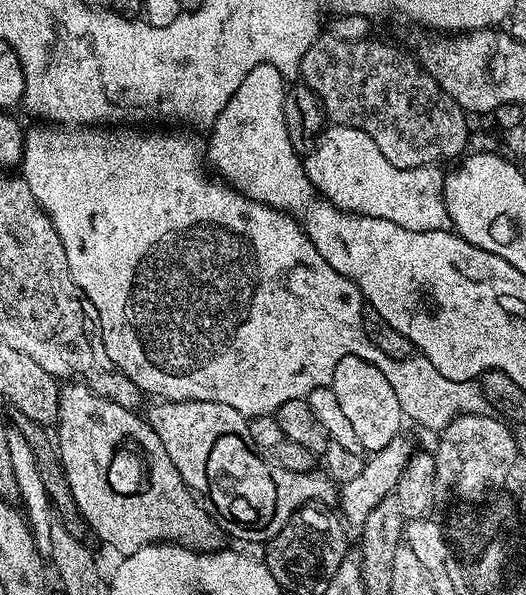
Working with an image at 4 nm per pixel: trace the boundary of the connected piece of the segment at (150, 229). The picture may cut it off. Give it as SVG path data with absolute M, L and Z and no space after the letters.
M44 126L28 128L24 134L24 155L18 165L30 194L48 213L58 238L66 250L66 262L76 285L90 298L94 310L98 310L102 342L110 362L127 372L137 382L153 380L161 401L201 400L218 402L238 410L246 418L275 413L282 402L303 400L315 388L327 388L338 362L347 356L357 356L374 366L380 365L374 342L364 329L362 300L359 295L344 296L340 284L328 284L330 269L326 258L308 240L299 223L286 212L279 212L257 200L251 200L235 188L204 176L206 148L203 143L188 136L159 136L156 132L135 132L132 126Z

